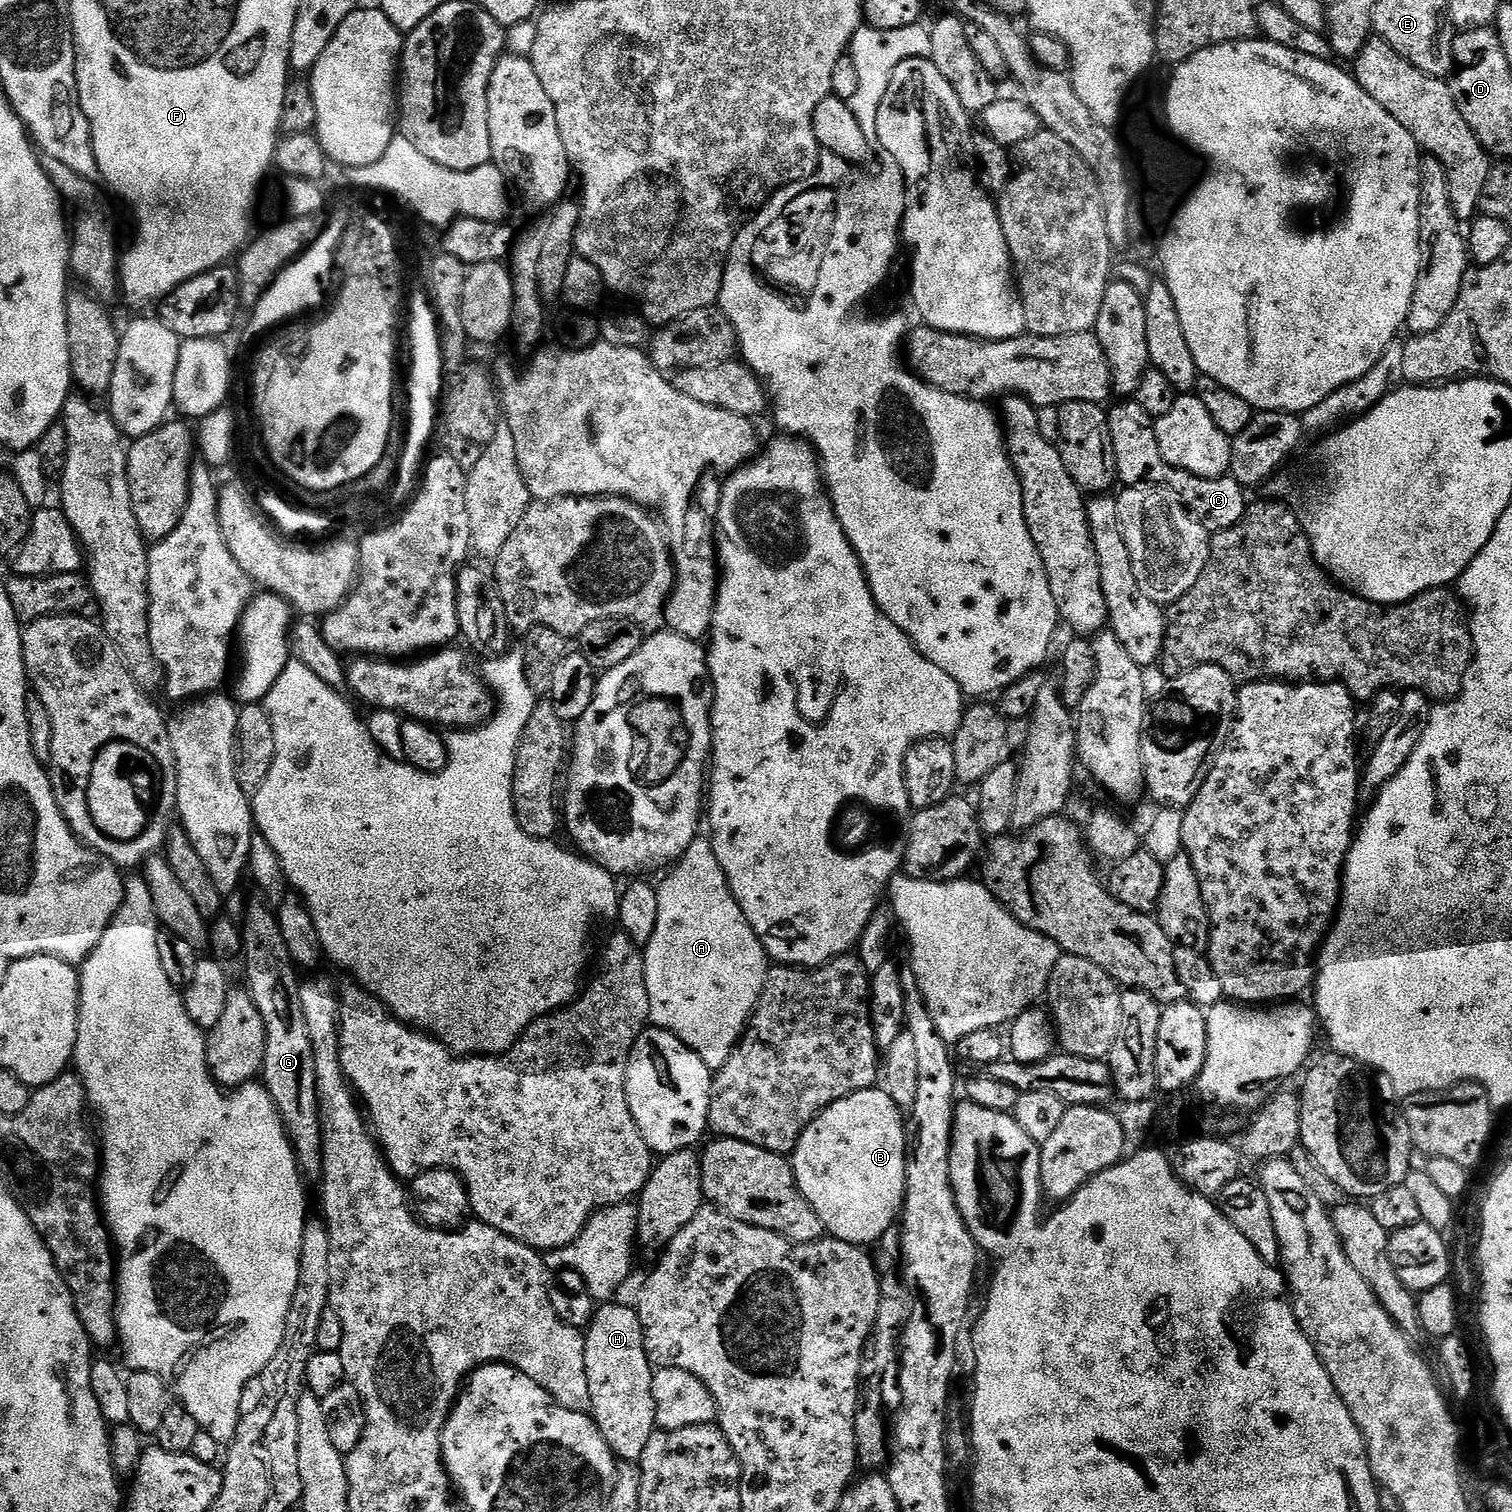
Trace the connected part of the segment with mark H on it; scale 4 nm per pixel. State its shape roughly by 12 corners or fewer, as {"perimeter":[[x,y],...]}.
{"perimeter":[[601,1303],[586,1329],[590,1415],[638,1462],[658,1430],[639,1311]]}

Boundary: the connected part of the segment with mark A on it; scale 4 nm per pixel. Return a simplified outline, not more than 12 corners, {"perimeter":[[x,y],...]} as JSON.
{"perimeter":[[698,838],[658,884],[649,1021],[713,1070],[766,953]]}

